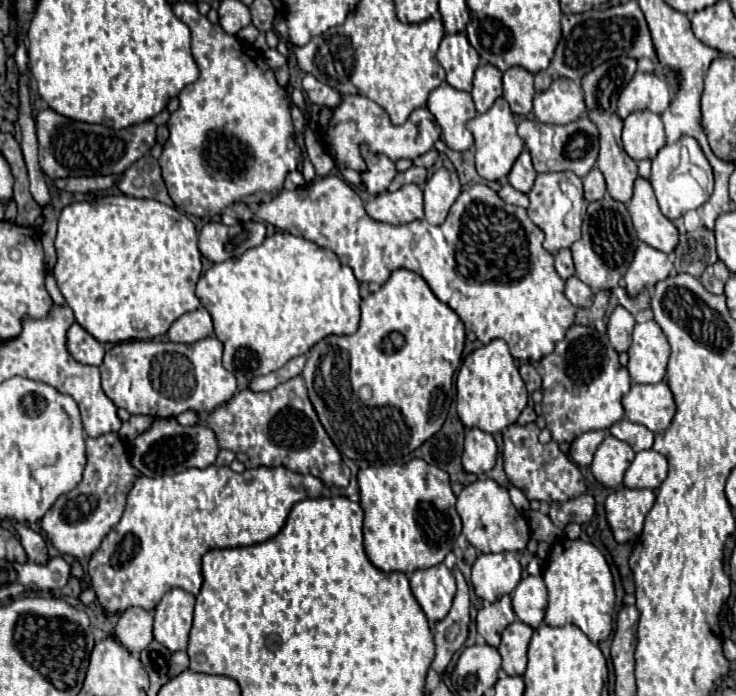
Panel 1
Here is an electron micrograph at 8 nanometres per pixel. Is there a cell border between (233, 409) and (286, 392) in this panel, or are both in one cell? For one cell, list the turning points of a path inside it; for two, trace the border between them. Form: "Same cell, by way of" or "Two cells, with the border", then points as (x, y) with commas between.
Same cell, by way of (245, 394), (267, 413)

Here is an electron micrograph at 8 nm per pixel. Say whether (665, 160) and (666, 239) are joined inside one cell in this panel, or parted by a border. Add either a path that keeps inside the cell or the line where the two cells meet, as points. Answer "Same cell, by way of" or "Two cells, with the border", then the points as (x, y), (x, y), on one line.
Two cells, with the border (649, 180), (650, 184), (652, 185), (654, 194), (656, 195), (662, 214), (664, 214), (664, 216), (666, 216), (668, 220), (672, 221)

